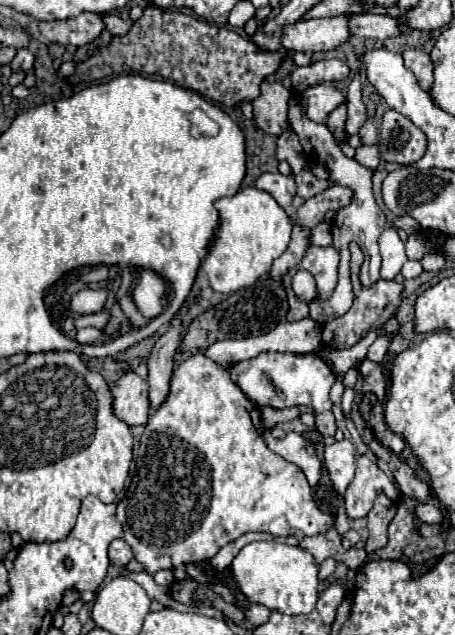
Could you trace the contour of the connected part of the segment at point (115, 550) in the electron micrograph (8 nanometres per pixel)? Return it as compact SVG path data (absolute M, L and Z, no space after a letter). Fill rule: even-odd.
M115 539L115 541L109 545L109 561L111 561L111 565L125 567L131 559L133 559L131 547L129 547L123 539Z

